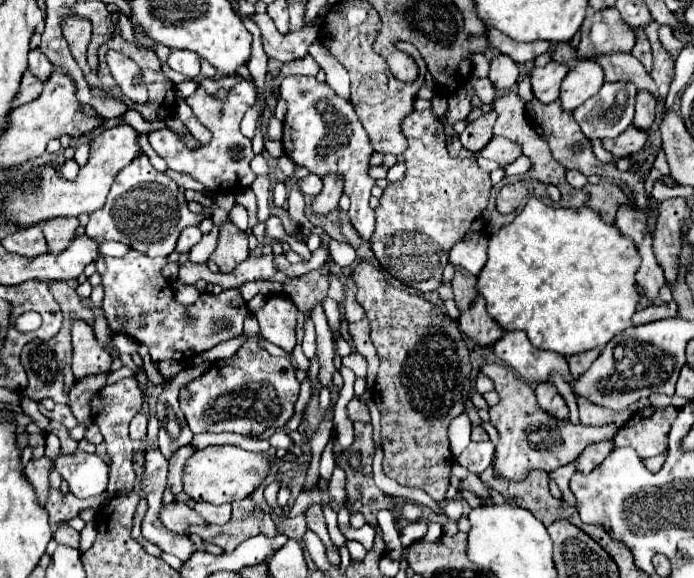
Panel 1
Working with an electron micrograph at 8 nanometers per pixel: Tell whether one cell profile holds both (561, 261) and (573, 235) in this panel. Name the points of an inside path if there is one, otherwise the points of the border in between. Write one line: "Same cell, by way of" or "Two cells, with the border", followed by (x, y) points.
Same cell, by way of (571, 250)

